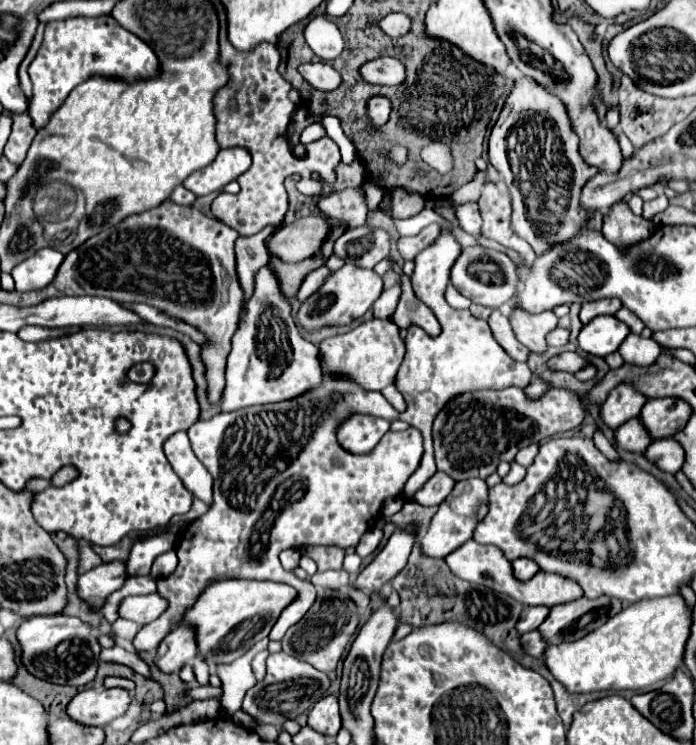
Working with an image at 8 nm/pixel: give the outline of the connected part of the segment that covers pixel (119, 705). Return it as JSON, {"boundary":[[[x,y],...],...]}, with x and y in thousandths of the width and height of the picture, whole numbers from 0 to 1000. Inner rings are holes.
{"boundary":[[[121,925],[95,949],[103,968],[132,976],[149,976],[161,965],[181,957],[187,933],[178,925]]]}

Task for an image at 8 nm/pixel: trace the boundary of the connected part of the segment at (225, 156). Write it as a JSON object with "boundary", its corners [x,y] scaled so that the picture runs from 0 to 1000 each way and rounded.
{"boundary":[[[333,197],[333,200],[316,200],[313,211],[293,224],[287,232],[276,232],[264,251],[276,256],[282,264],[299,262],[305,256],[316,256],[322,248],[336,243],[342,235],[348,235],[359,224],[362,213],[353,200]]]}

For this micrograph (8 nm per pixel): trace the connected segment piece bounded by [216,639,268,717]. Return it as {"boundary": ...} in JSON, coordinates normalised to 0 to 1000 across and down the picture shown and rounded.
{"boundary":[[[376,858],[356,877],[351,877],[345,885],[339,885],[339,890],[313,895],[310,903],[313,903],[316,914],[319,914],[316,944],[319,944],[322,960],[333,962],[345,952],[345,944],[348,944],[353,928],[368,917],[368,909],[362,903],[362,893],[359,890],[362,890],[368,877],[382,871],[382,866],[385,866],[385,858]]]}

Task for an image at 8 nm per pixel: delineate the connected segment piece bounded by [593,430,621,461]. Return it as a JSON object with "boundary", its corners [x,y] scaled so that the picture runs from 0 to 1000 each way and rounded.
{"boundary":[[[856,579],[852,587],[855,599],[876,617],[889,619],[892,615],[879,597],[879,595],[869,587],[869,584],[862,579]]]}

